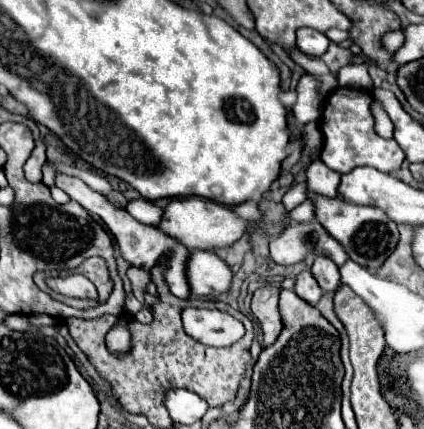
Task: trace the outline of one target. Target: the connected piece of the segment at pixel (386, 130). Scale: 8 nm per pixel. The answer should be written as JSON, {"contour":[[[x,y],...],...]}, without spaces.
{"contour":[[[378,99],[372,101],[372,113],[374,113],[374,121],[376,121],[376,125],[374,125],[376,133],[386,139],[392,139],[392,121],[386,115],[386,111],[382,109],[382,103]]]}

